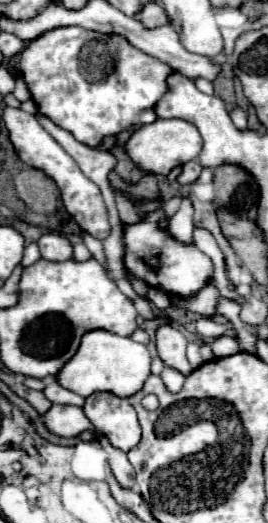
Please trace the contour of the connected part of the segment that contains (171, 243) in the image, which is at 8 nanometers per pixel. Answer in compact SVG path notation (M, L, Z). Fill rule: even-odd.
M165 209L145 213L137 223L121 223L123 243L125 243L125 267L133 279L143 281L149 287L155 287L171 297L193 299L203 287L209 285L213 277L211 259L199 251L193 243L177 241L167 227L161 225L165 219Z

